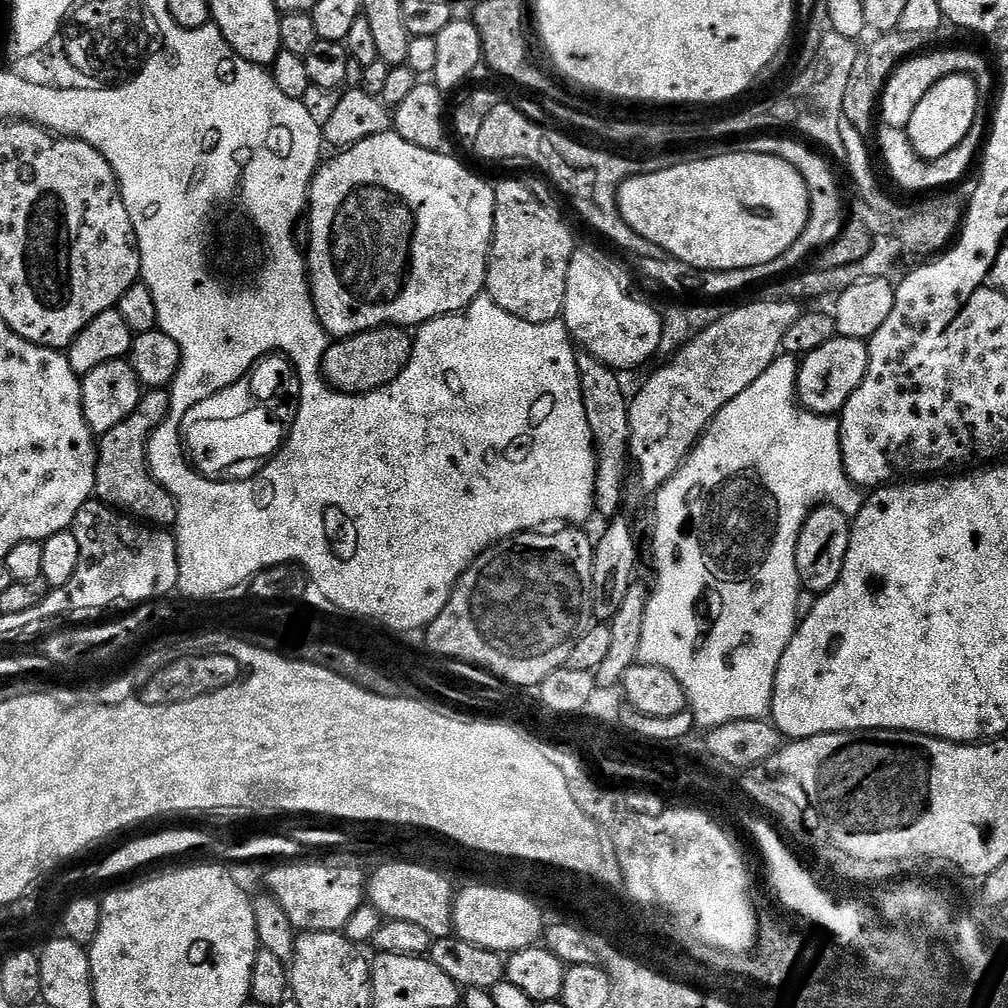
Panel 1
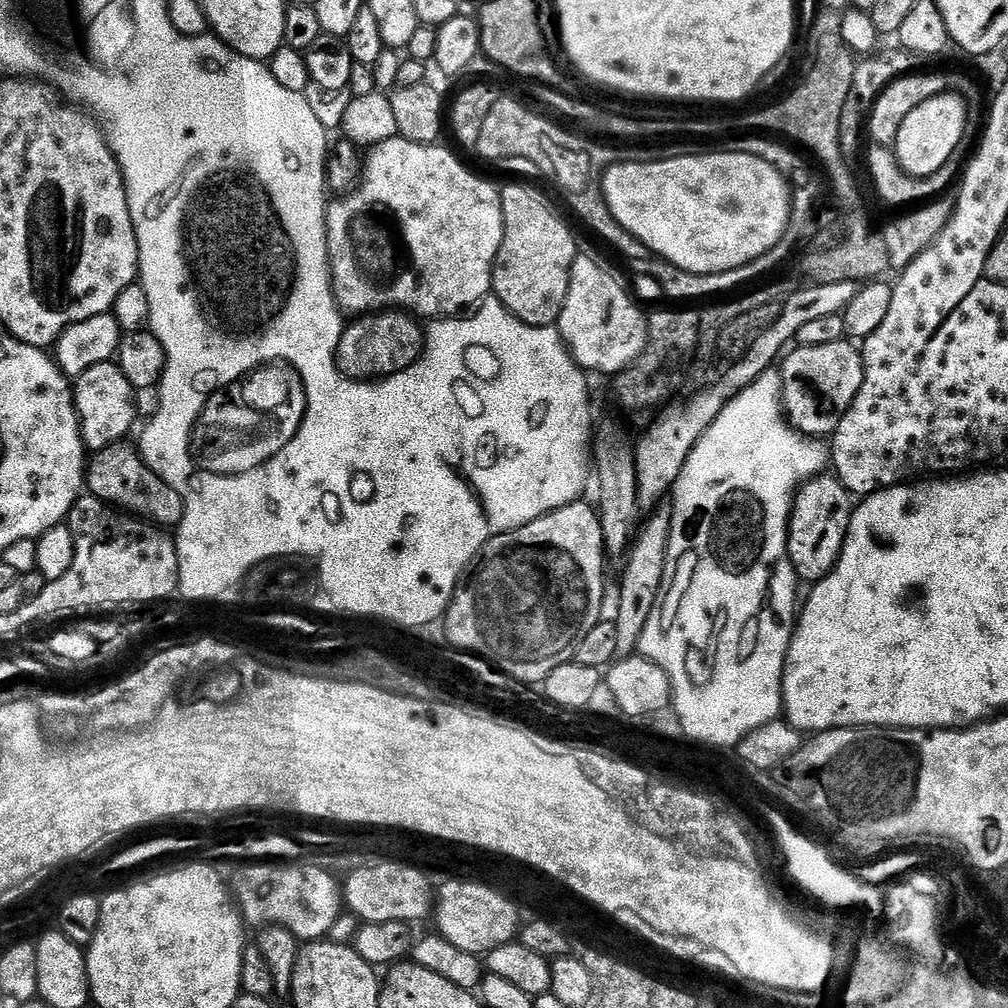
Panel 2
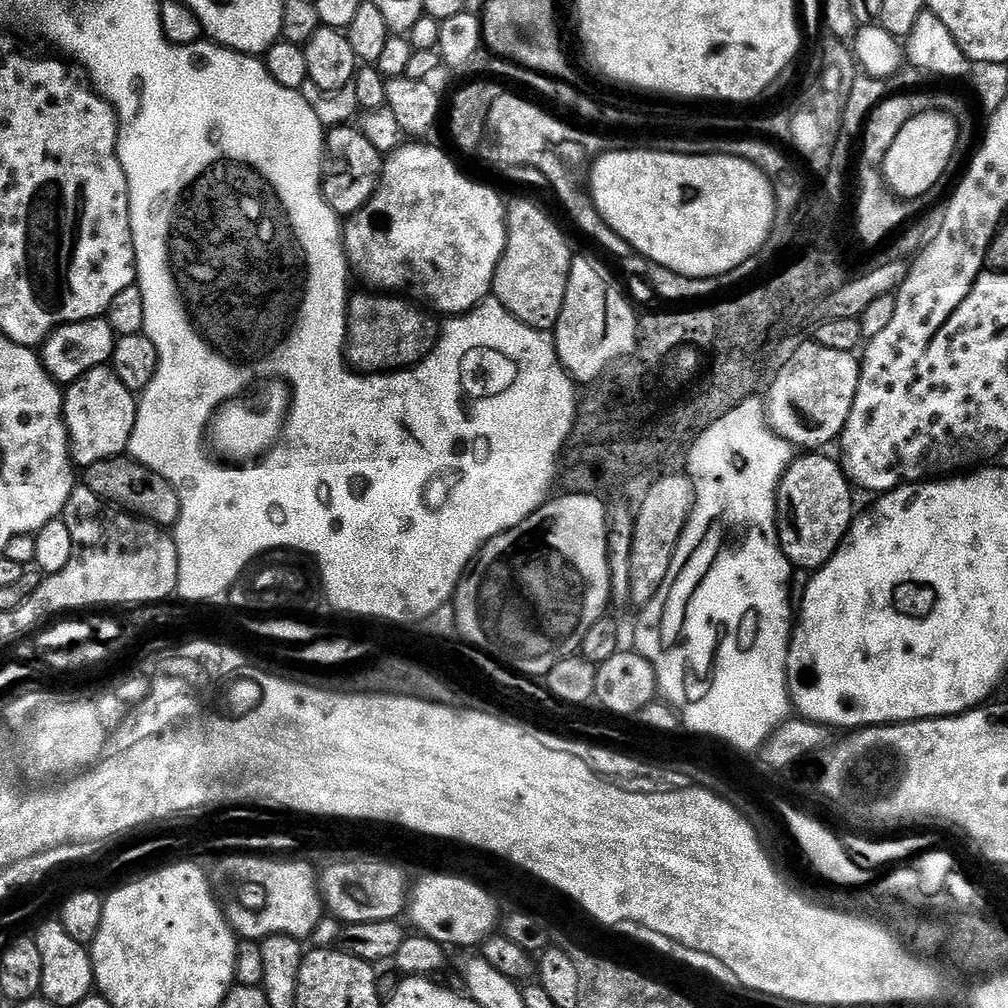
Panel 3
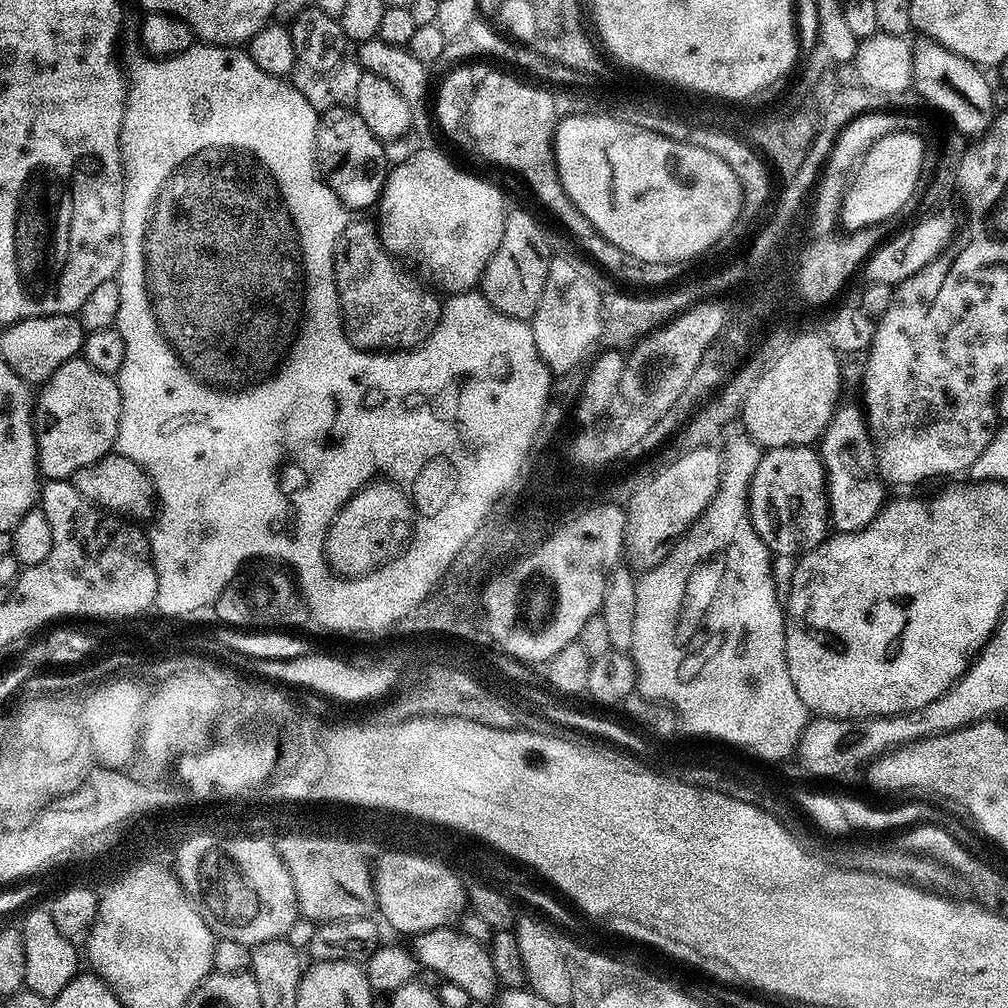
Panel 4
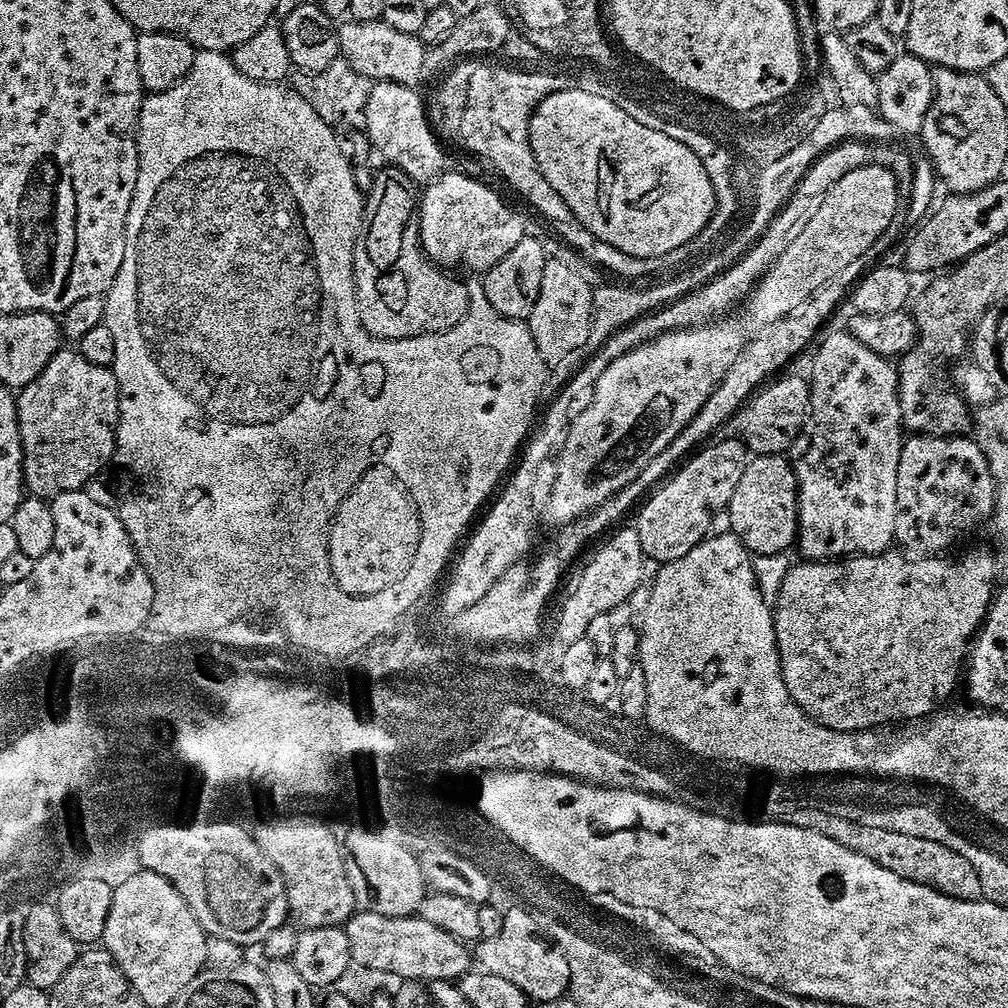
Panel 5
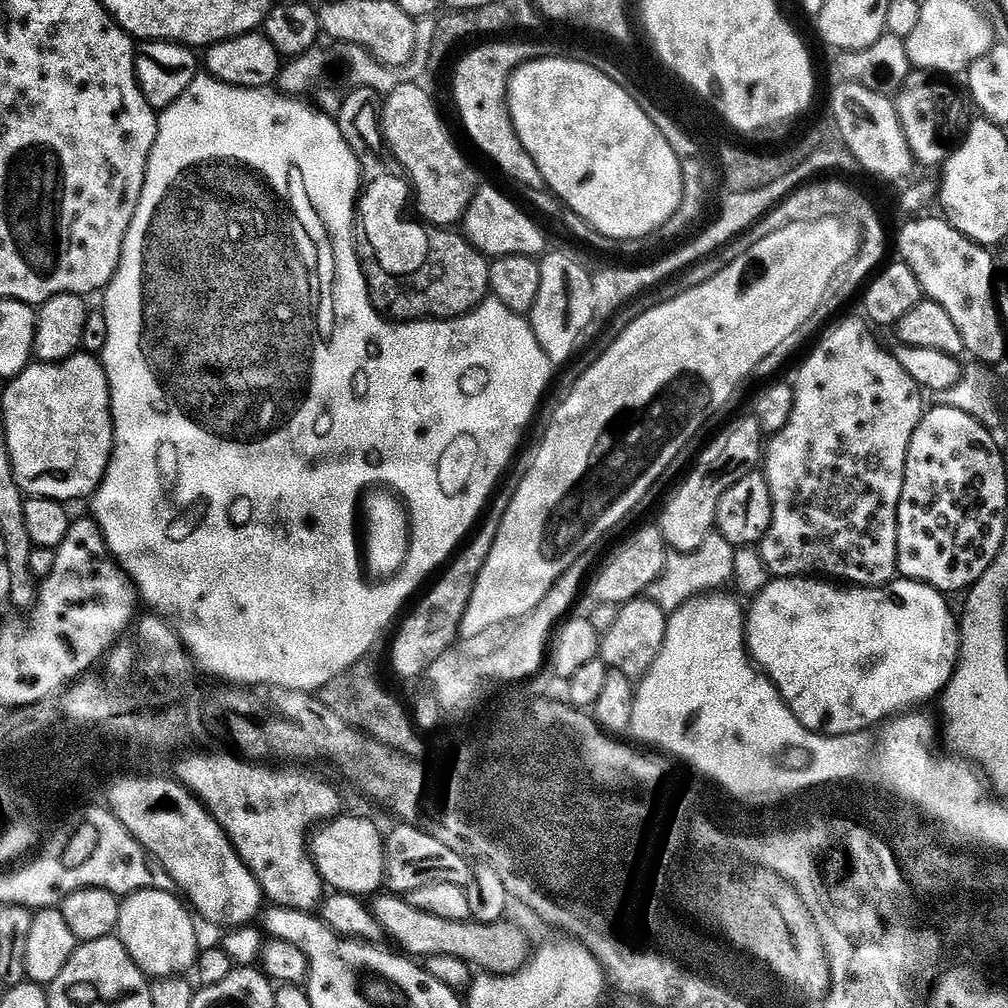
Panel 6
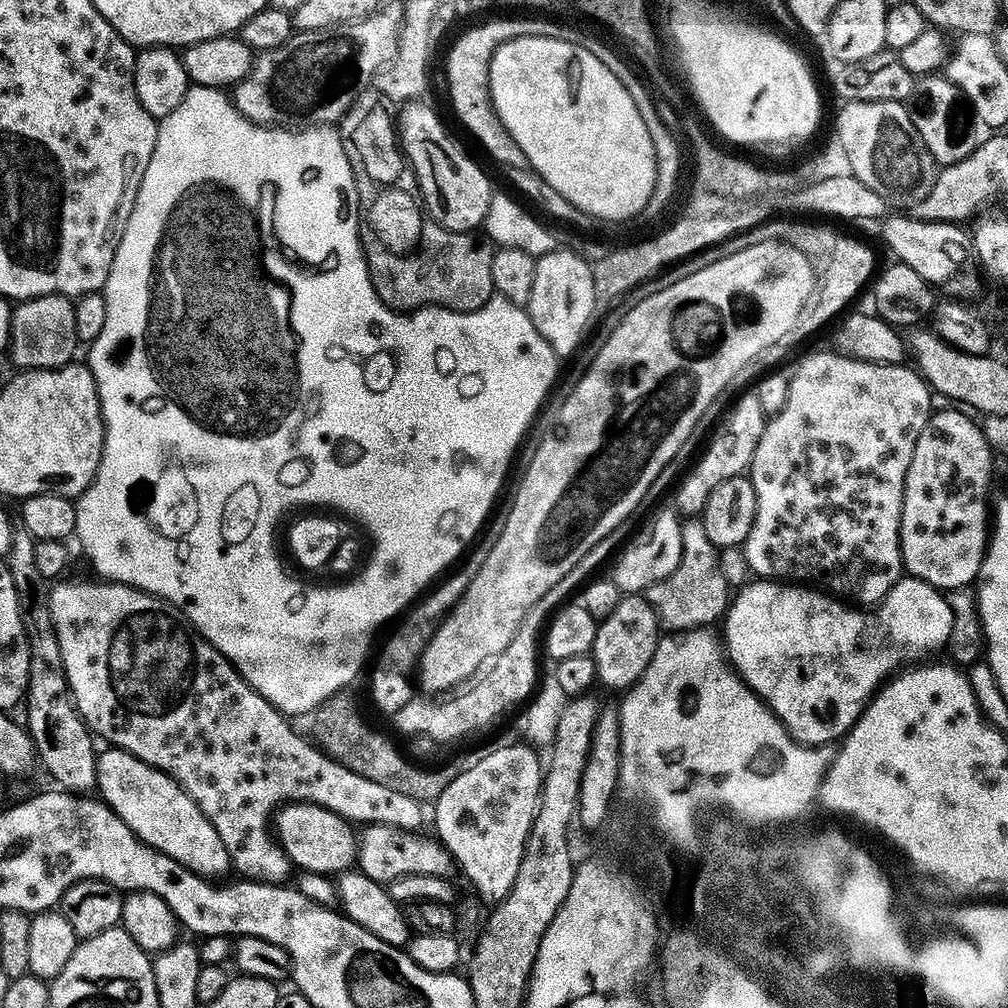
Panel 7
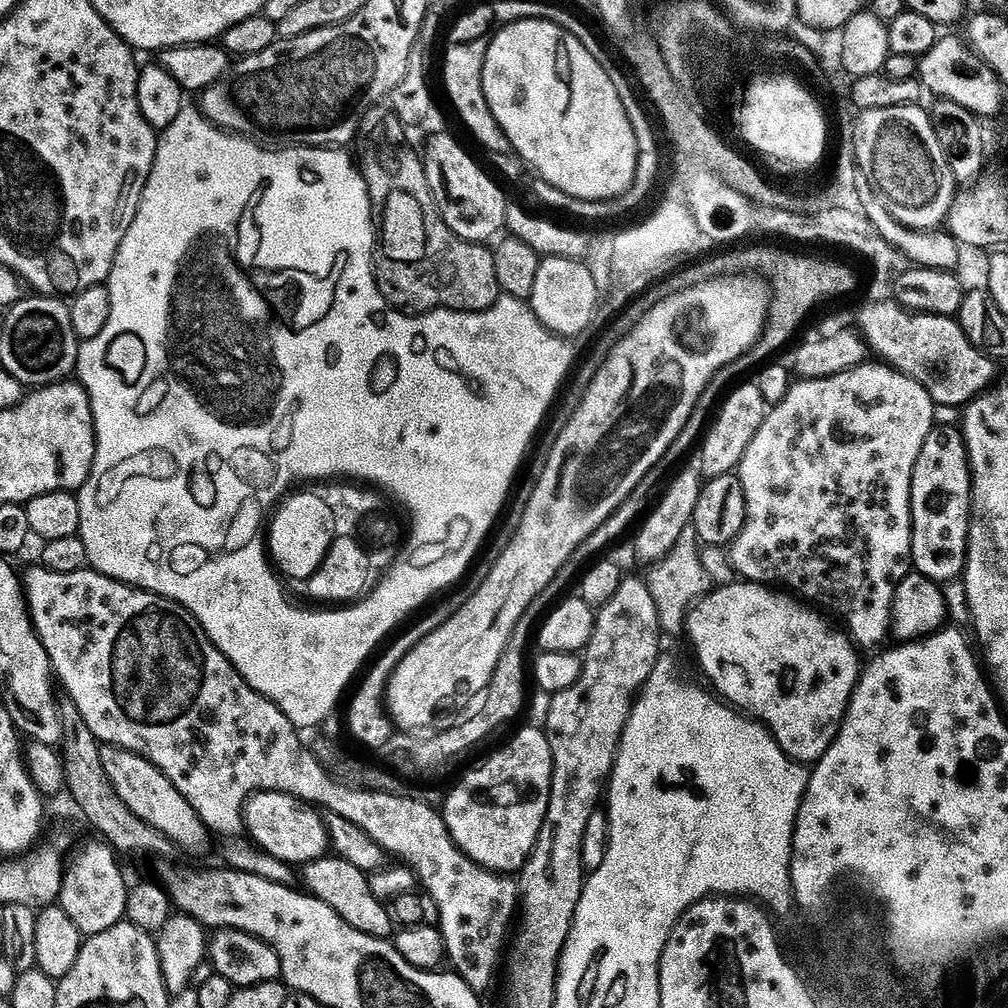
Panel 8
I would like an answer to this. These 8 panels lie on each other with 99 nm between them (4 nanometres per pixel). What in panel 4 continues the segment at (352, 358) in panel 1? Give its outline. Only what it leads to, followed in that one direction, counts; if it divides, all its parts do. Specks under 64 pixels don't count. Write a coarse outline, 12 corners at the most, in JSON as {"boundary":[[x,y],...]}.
{"boundary":[[355,228],[336,261],[356,347],[416,350],[441,297]]}

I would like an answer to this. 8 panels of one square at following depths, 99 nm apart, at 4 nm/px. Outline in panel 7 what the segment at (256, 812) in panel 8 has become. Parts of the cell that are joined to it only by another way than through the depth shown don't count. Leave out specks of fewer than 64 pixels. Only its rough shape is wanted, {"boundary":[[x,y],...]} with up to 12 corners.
{"boundary":[[317,804],[281,807],[274,835],[300,872],[357,863],[353,825]]}

